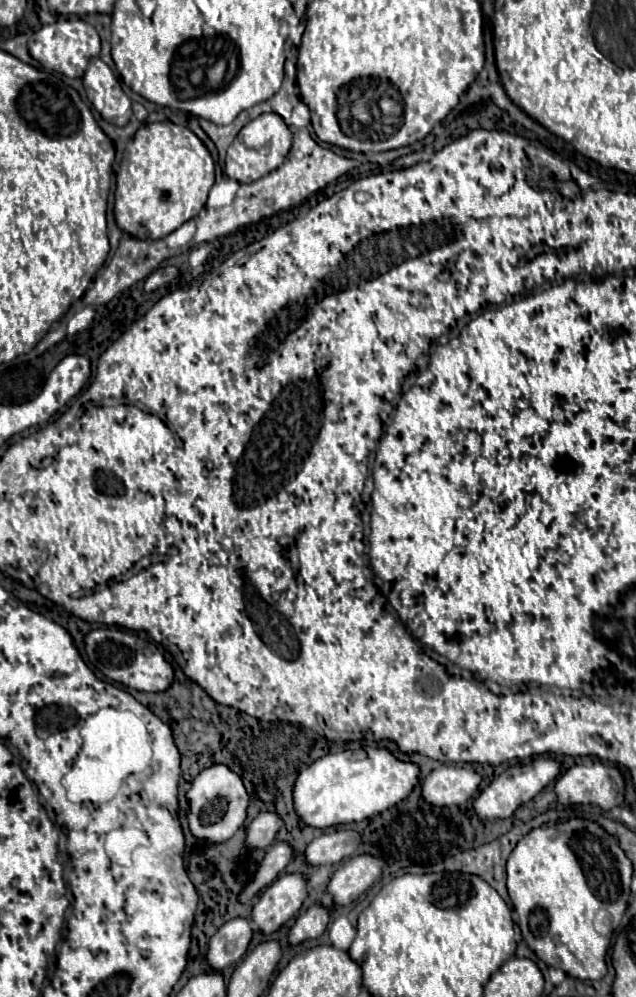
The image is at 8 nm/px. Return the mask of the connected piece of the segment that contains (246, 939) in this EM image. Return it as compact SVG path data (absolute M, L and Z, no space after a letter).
M233 918L225 922L209 942L207 960L215 970L223 970L235 964L253 938L253 928L247 918Z

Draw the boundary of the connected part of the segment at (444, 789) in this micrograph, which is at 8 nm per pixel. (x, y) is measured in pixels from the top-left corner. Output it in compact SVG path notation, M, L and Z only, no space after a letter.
M443 764L423 780L421 794L433 806L459 806L473 798L481 780L481 774L469 766Z

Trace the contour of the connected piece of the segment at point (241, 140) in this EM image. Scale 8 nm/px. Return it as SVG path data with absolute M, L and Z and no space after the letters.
M279 114L257 116L255 120L251 120L249 124L245 124L241 128L241 132L235 136L233 144L229 146L225 160L226 175L237 182L247 182L247 184L259 180L261 176L269 174L285 160L285 156L291 148L291 140L293 140L293 134Z

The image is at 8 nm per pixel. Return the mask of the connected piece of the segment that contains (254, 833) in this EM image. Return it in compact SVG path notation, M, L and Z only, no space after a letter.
M261 812L247 828L247 844L253 848L269 846L281 830L281 816L273 812Z

